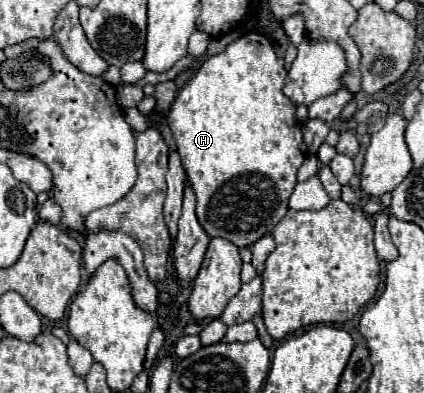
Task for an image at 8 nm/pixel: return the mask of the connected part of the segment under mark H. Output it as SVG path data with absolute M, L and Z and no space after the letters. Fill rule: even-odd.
M252 30L230 42L224 52L208 56L178 90L170 106L168 126L198 200L196 216L210 238L228 238L238 248L252 246L258 238L270 234L288 210L296 172L306 156L306 144L296 118L296 104L282 92L284 80L284 60L276 56L268 36Z

